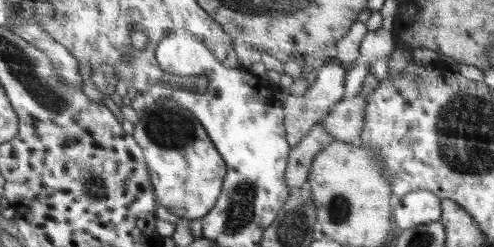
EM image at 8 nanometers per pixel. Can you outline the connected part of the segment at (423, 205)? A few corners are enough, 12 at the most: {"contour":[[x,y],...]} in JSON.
{"contour":[[409,192],[394,207],[397,231],[439,221],[442,199]]}

